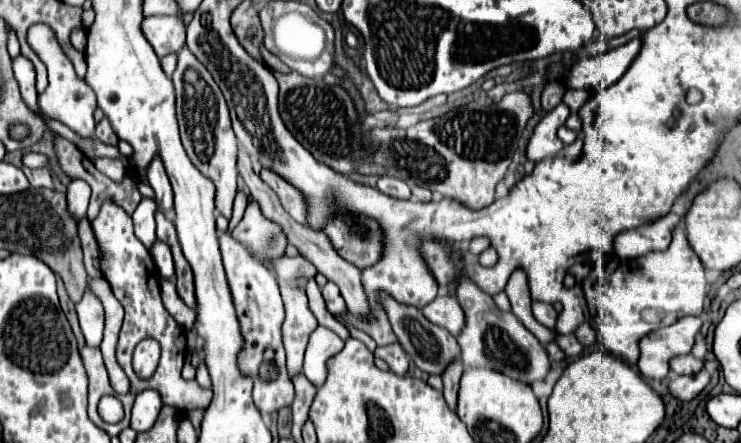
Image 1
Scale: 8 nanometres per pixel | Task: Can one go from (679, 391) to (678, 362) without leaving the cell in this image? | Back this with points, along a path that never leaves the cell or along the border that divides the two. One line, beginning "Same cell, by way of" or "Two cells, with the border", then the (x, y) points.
Two cells, with the border (672, 375), (696, 375), (696, 373), (699, 373), (703, 368), (707, 367)

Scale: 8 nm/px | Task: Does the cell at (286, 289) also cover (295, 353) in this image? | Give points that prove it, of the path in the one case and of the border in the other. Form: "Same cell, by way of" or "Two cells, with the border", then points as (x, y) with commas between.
Same cell, by way of (289, 322)

